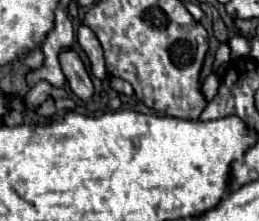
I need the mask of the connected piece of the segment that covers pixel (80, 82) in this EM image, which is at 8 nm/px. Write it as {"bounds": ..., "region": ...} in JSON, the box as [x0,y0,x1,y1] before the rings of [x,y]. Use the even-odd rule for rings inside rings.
{"bounds":[60,48,94,100],"region":[[[74,48],[60,50],[60,66],[62,66],[62,72],[66,74],[66,80],[72,88],[72,92],[82,100],[90,100],[94,94],[94,86],[86,72],[84,62],[80,60],[80,56]]]}

